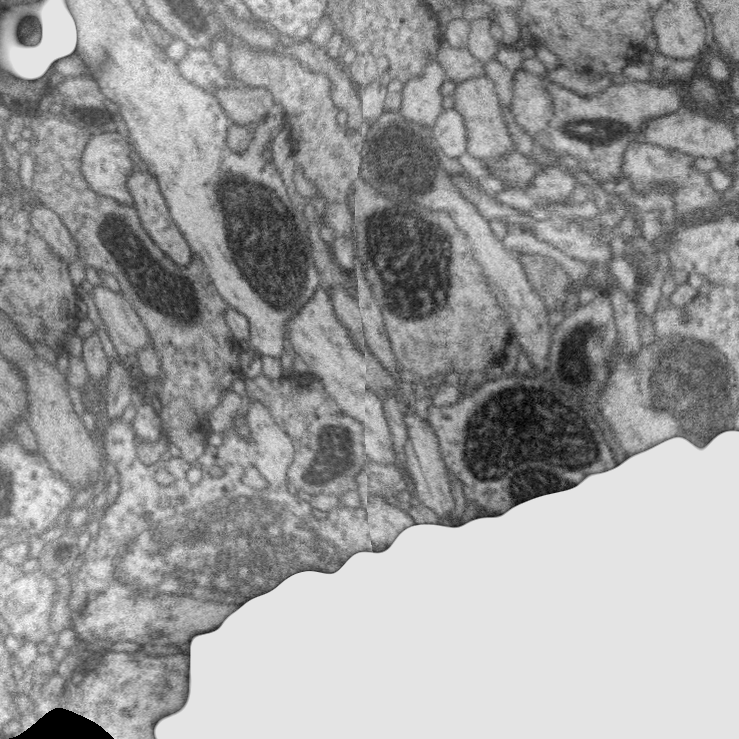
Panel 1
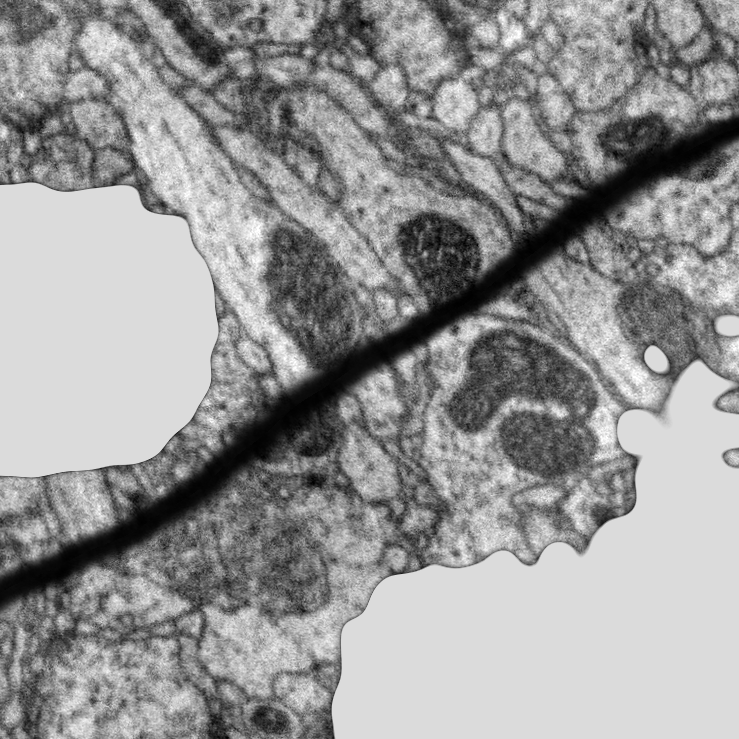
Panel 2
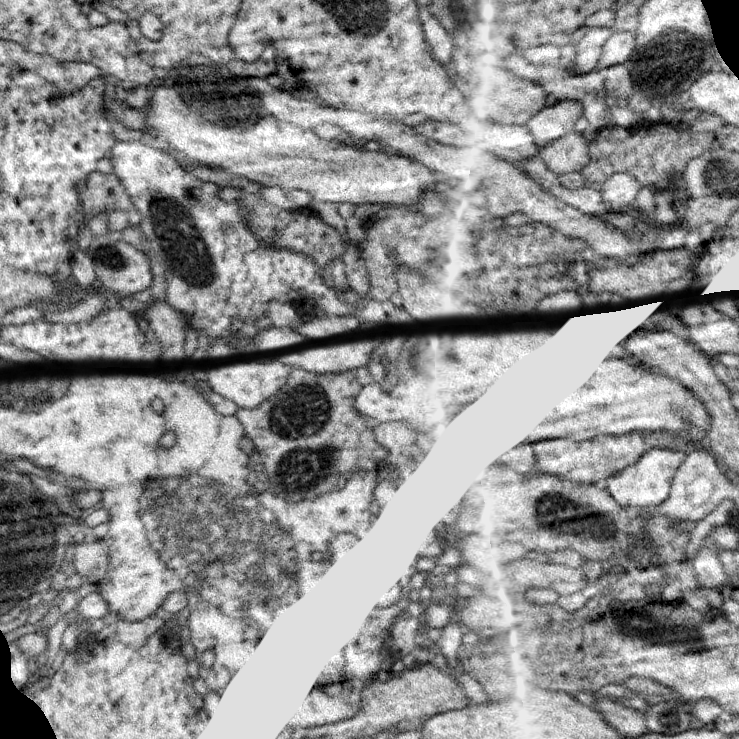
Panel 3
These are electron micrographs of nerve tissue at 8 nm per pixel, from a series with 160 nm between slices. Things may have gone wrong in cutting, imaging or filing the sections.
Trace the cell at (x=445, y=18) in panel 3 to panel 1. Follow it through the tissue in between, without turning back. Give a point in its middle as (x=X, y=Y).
(x=592, y=128)

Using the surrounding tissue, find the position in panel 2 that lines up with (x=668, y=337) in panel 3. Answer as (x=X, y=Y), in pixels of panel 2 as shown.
(x=240, y=125)

